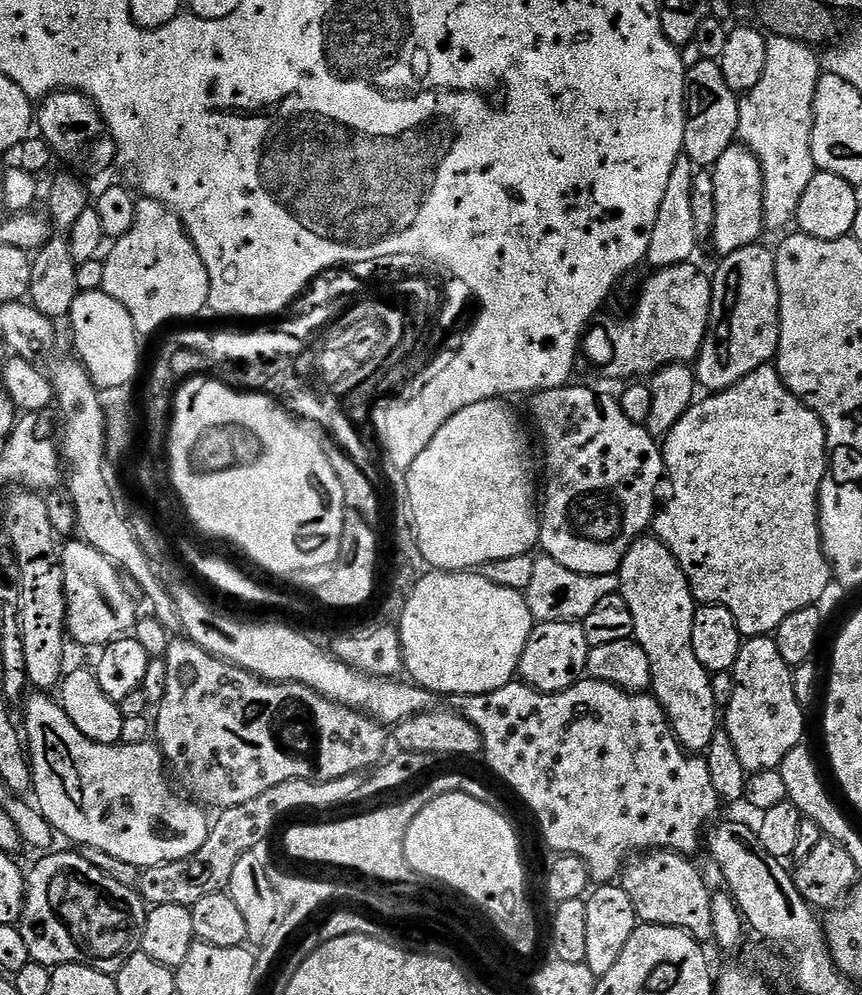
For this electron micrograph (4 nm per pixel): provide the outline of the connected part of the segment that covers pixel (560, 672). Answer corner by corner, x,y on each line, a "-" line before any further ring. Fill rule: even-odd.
575,620
537,623
526,642
517,673
523,683
539,692
561,692
574,686
587,673
588,650
583,623

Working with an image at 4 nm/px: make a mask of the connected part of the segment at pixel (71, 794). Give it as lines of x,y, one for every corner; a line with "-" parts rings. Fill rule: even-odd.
32,695
27,697
28,705
27,700
23,705
24,724
22,720
26,751
32,766
32,792
36,796
38,810
63,839
65,836
73,840
76,846
94,846
141,870
166,862
178,862
178,858
190,858
190,854
194,854
194,850
206,842
210,827
209,813
195,803
187,804
182,797
172,793
164,777
166,761
155,743
99,744
86,738
86,734
82,734
82,730
70,722
64,707
53,697
51,700
48,697
51,695

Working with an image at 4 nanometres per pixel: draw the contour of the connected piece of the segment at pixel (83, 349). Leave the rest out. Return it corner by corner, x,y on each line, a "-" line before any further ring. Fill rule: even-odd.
78,292
67,319
72,320
72,344
97,390
124,388
140,372
141,337
136,334
134,318
126,306
105,292

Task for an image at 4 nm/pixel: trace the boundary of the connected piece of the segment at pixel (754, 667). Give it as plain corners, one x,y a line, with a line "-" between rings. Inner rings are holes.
754,636
741,643
731,673
736,683
734,698
730,698
723,713
722,724
730,742
734,742
734,750
738,750
738,759
749,774
777,770
782,758
786,758
786,754
790,754
790,750
797,748
805,739
806,708
796,697
793,665
778,654
778,646
772,636

